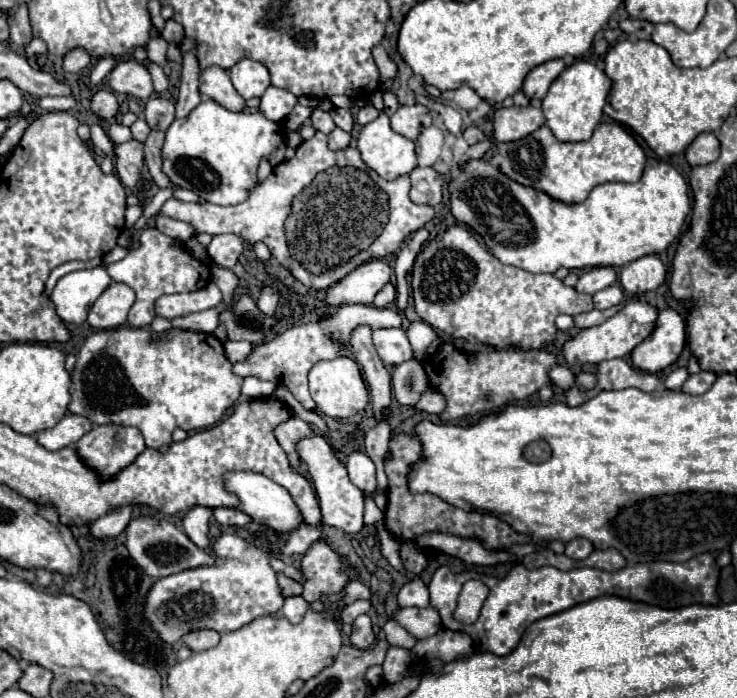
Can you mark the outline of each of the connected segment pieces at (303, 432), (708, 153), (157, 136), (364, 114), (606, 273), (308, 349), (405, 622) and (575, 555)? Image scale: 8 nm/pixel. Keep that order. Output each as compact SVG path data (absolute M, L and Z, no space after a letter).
M290 416L288 420L280 422L280 424L274 428L274 436L276 436L278 444L284 448L284 452L288 454L290 464L292 464L294 468L298 468L298 462L300 462L300 458L298 458L298 454L296 454L296 444L298 444L298 440L304 438L304 436L312 436L312 434L314 434L314 430L310 428L310 424L306 424L304 420L300 420L300 418L296 418L296 416Z
M702 132L696 136L696 140L690 144L686 150L686 160L690 166L700 166L700 164L710 164L720 156L720 140L712 132Z
M150 132L148 140L144 142L146 166L158 188L176 188L168 180L168 176L164 176L164 172L162 172L162 144L164 144L164 132Z
M364 106L364 108L360 108L358 110L358 116L356 116L356 120L362 124L362 126L366 126L368 122L372 122L374 118L378 118L378 110L374 108L374 106Z
M606 266L606 268L592 268L590 272L582 274L578 284L576 284L576 290L578 292L586 292L586 294L594 294L598 290L604 290L606 286L612 286L616 282L618 274L614 268Z
M340 306L334 310L332 316L320 318L316 322L296 324L282 334L278 334L274 340L264 342L252 350L246 362L234 364L234 372L238 376L256 376L258 380L270 380L276 386L288 388L294 398L306 408L314 410L316 404L308 392L308 372L318 360L332 360L342 356L346 350L350 350L350 334L352 328L366 324L372 330L378 328L400 328L402 326L402 314L392 308L376 308L376 306Z
M432 606L398 608L398 612L394 614L394 622L406 628L406 632L412 634L414 638L428 638L440 630L440 616Z
M576 538L572 542L566 544L566 556L570 556L572 560L582 560L592 552L592 542L584 540L584 538Z

